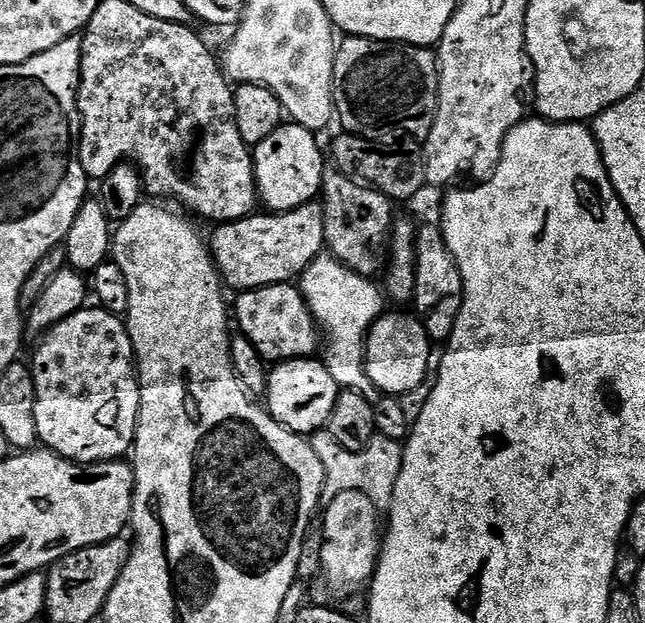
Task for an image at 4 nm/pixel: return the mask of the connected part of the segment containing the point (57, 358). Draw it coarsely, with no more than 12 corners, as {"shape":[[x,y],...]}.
{"shape":[[85,306],[30,359],[39,443],[127,457],[140,381],[125,321]]}

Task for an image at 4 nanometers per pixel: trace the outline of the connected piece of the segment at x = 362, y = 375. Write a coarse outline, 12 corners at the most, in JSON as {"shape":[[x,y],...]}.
{"shape":[[330,254],[298,280],[341,389],[377,404],[364,369],[386,296]]}

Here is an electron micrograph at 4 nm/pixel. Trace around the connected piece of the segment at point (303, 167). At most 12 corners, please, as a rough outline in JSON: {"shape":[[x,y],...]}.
{"shape":[[284,122],[255,145],[256,190],[268,212],[320,196],[317,133]]}

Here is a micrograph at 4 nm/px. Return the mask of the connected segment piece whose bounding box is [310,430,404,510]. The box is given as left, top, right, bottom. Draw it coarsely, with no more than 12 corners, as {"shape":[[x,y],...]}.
{"shape":[[327,430],[310,443],[329,489],[358,490],[392,507],[401,441],[377,435],[342,450]]}

